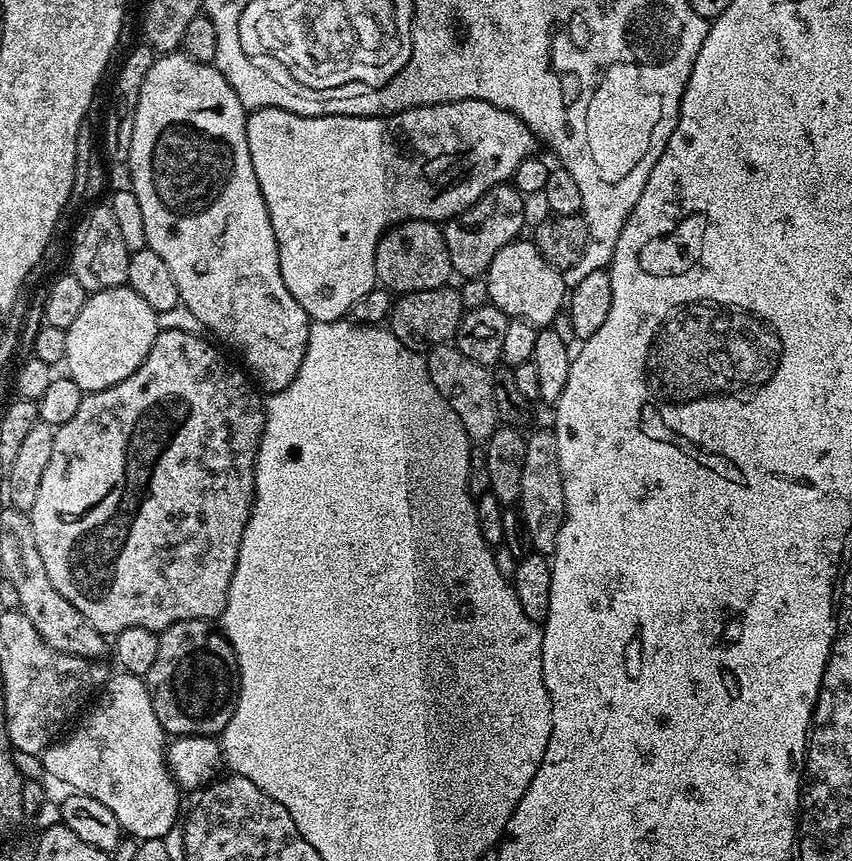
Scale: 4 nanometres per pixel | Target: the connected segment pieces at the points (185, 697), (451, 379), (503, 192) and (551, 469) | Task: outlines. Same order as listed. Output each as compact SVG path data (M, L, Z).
M183 620L159 633L158 658L154 658L154 666L150 666L146 683L154 713L169 737L219 737L236 709L236 696L240 693L240 671L236 665L236 655L223 631L216 629L215 632L212 627L207 620Z
M455 343L436 344L427 349L428 373L430 382L442 394L442 398L458 414L462 426L466 430L469 441L486 442L496 433L500 415L494 406L494 386L492 385L492 372L474 358L466 358L462 350L456 348Z
M505 182L494 186L474 206L470 206L459 216L443 225L446 250L450 254L452 271L460 278L480 278L487 273L490 262L494 262L494 254L502 250L512 240L525 231L526 225L522 218L522 202L524 196Z
M551 427L529 431L526 436L526 462L522 466L522 490L518 501L520 517L532 539L533 553L551 557L558 546L558 530L564 521L564 479L558 462L558 442Z

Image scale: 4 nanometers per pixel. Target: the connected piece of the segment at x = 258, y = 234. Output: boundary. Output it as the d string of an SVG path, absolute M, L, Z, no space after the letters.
M177 50L157 55L153 59L150 71L146 73L146 82L142 82L142 94L138 94L138 106L134 114L134 130L130 138L126 167L132 175L130 187L138 198L138 207L142 210L142 222L146 225L147 247L165 260L170 274L174 274L174 283L178 286L181 305L187 308L190 314L194 314L194 318L198 318L201 329L209 328L217 336L215 339L221 345L229 344L260 375L265 393L280 392L286 386L290 386L290 382L294 382L298 374L298 366L302 366L302 358L306 354L308 345L310 321L302 306L294 302L290 290L286 290L286 282L282 282L274 226L270 226L270 214L266 210L266 202L262 198L258 178L254 174L254 162L250 162L250 146L246 142L246 122L248 121L246 110L242 102L238 102L238 94L234 94L230 82L226 82L225 73L221 72L215 63L203 64L202 61L195 60L192 56L183 56L182 53L183 51Z

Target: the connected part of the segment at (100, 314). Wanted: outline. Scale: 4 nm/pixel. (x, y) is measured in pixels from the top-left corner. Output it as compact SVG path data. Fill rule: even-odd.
M127 286L91 293L85 299L78 318L74 318L74 322L66 329L64 360L66 365L68 364L67 375L71 376L74 382L78 382L78 386L85 394L106 390L130 378L130 374L134 374L134 370L138 370L138 366L148 357L156 341L158 331L156 313L150 306L146 306L146 302L142 302L142 298L138 298L138 294L134 294L132 288Z

